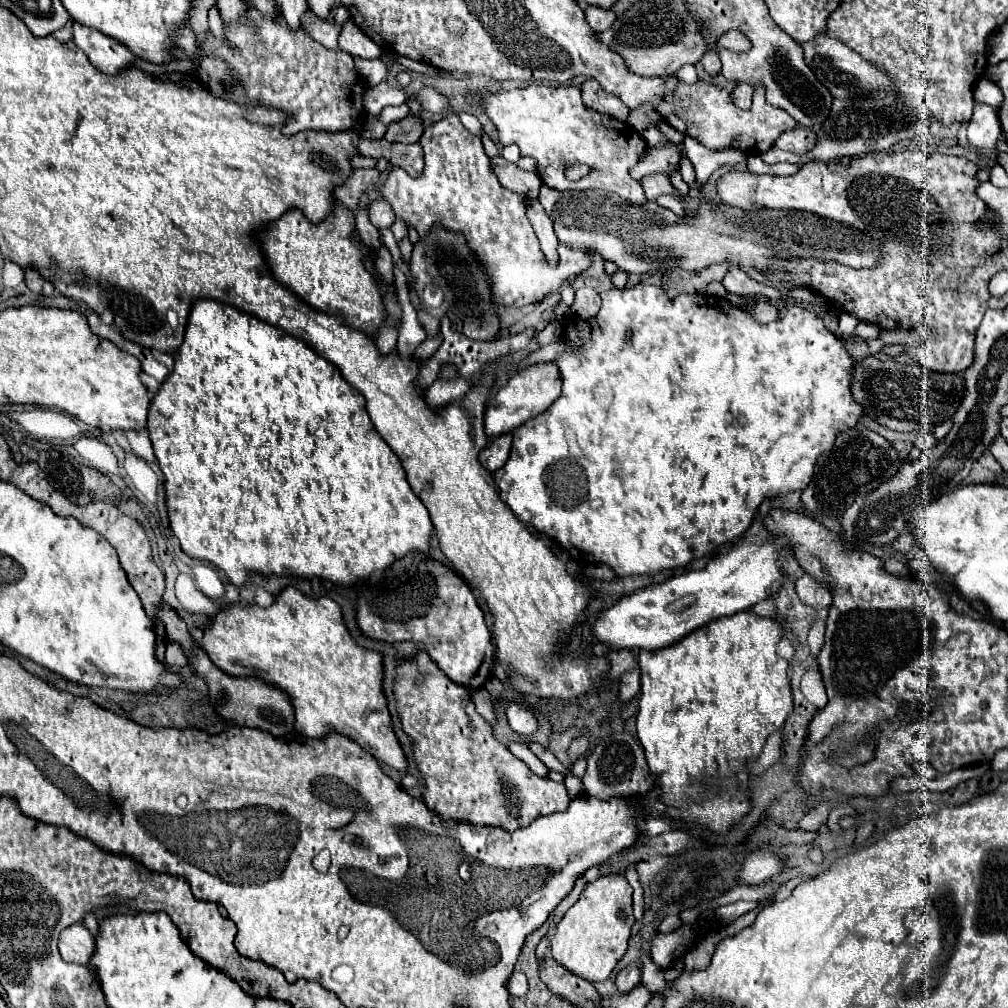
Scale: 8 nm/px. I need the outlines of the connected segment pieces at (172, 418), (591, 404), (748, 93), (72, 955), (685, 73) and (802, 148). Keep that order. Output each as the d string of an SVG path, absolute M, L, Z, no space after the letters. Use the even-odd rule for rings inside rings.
M197 300L189 312L189 318L187 318L187 328L185 328L185 340L181 344L181 348L173 354L173 360L175 360L175 368L173 372L169 374L169 378L161 384L157 396L153 398L151 402L151 412L149 412L149 420L147 420L147 432L149 432L149 438L153 442L153 448L155 448L155 458L159 462L159 468L165 476L165 504L167 504L167 514L169 514L169 524L171 524L171 530L173 534L179 538L181 542L181 550L191 556L191 558L199 558L199 560L207 560L211 562L213 566L217 566L221 572L227 574L227 578L235 584L235 586L241 586L245 580L247 580L247 572L259 572L263 576L297 576L297 578L311 578L311 576L319 576L319 578L327 578L335 584L351 584L355 582L357 578L367 578L371 572L375 570L385 570L395 558L401 558L405 556L407 552L427 552L429 550L429 536L433 532L433 524L431 524L431 518L429 518L429 512L427 508L423 506L423 502L413 494L407 478L405 478L405 470L401 466L401 460L397 458L397 454L393 454L393 450L389 448L389 444L377 434L375 426L371 424L367 412L365 412L365 398L361 396L361 392L357 392L349 382L345 382L345 378L341 376L341 372L337 370L337 366L333 366L329 360L317 356L305 342L281 332L279 328L275 326L269 326L267 322L259 320L259 318L253 318L251 314L243 314L231 306L223 306L215 300Z
M653 284L609 290L601 294L601 300L603 304L597 316L589 320L565 320L559 342L565 342L567 348L555 358L555 366L563 378L563 392L537 420L529 420L512 432L509 460L493 474L501 500L511 508L517 520L555 540L573 558L587 558L575 560L577 564L601 562L611 566L617 576L643 576L673 572L679 566L685 568L695 558L715 554L725 542L735 542L743 536L765 498L805 490L811 482L817 458L833 446L841 430L857 426L863 416L863 406L855 402L851 394L853 358L845 350L843 340L825 328L821 316L797 304L777 306L779 318L769 324L759 324L747 310L733 306L725 298L707 294L679 294L677 298L669 298L661 286ZM627 332L633 336L629 344L625 342Z
M737 84L733 88L733 94L731 94L733 102L743 108L743 110L749 110L751 108L751 98L753 98L753 88L749 84Z
M73 924L61 932L59 952L65 962L87 966L93 958L95 938L83 924Z
M690 64L681 67L675 75L681 80L681 82L686 84L694 84L698 79L695 66Z
M797 126L793 130L785 130L785 134L781 134L775 142L777 148L781 150L791 150L795 154L803 154L807 152L811 146L815 144L815 134L803 126Z

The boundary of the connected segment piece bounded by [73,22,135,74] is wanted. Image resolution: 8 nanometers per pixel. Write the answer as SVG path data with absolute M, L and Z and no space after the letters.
M79 22L73 24L73 42L87 54L89 62L105 74L117 74L117 70L129 66L135 58L113 38L101 34L99 30L81 26Z

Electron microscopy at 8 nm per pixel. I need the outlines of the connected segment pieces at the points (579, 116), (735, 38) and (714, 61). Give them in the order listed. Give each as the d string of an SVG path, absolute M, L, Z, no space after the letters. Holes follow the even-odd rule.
M529 86L523 90L495 92L495 94L465 94L467 104L477 104L495 124L501 144L517 144L521 156L533 156L539 162L539 178L555 190L589 190L601 188L613 192L627 202L647 202L643 188L629 176L629 168L637 164L641 152L647 148L643 138L619 122L603 116L581 102L581 90L577 86ZM565 162L581 162L591 168L587 176L571 182L563 174Z
M731 30L725 34L725 38L721 38L721 48L729 48L729 50L747 50L749 42L741 36L739 30Z
M707 50L699 62L701 62L703 70L705 70L707 74L711 74L711 76L717 76L717 72L721 70L721 62L719 62L719 58L715 56L715 52L709 52L709 50Z

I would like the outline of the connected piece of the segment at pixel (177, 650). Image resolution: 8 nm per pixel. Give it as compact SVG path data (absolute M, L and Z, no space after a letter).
M169 642L167 644L167 652L165 652L165 662L169 666L187 666L189 664L189 658L187 658L185 650L181 648L181 644Z

